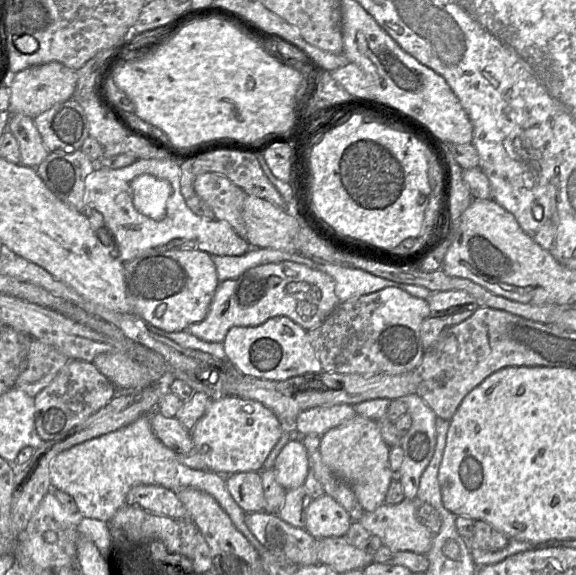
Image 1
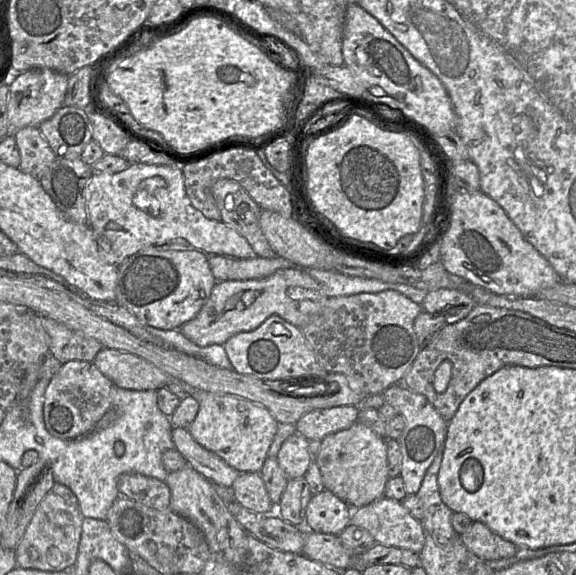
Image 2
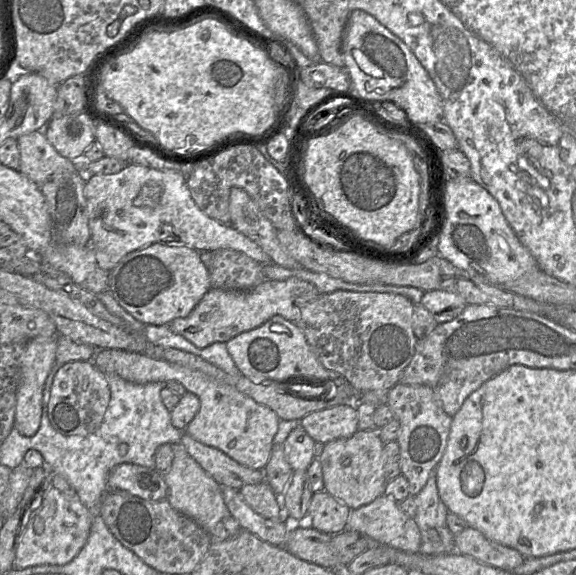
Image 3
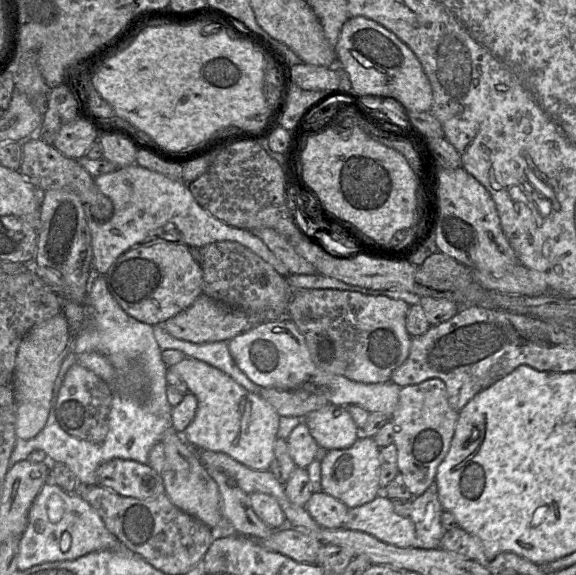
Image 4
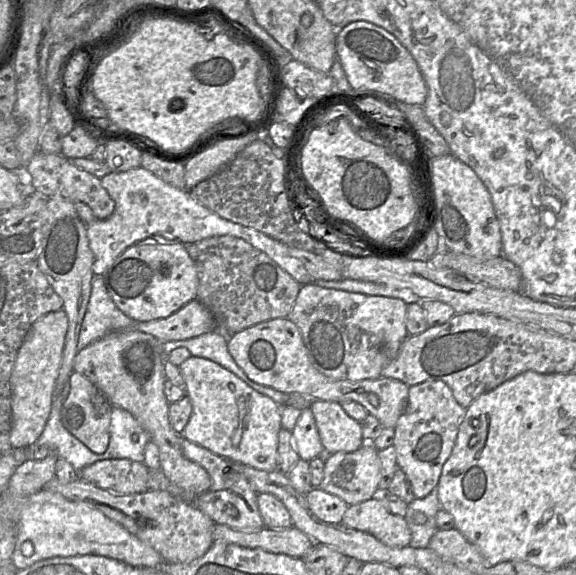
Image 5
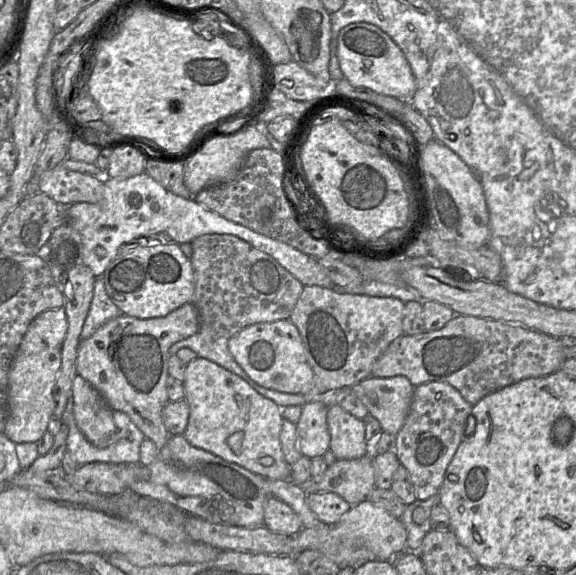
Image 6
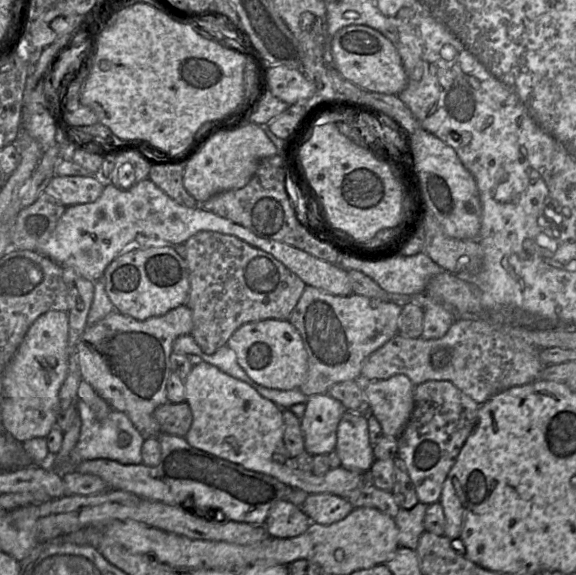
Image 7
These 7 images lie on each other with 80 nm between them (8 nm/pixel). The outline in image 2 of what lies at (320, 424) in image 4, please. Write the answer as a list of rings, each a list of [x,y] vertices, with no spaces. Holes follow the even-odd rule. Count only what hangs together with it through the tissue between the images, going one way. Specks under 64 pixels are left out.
[[[353,405],[337,406],[315,410],[302,416],[296,423],[296,432],[308,440],[322,440],[327,435],[348,429],[359,420],[359,407]]]

